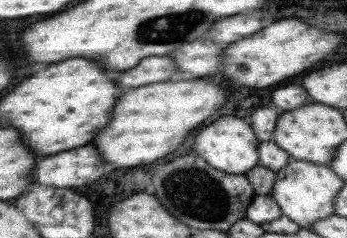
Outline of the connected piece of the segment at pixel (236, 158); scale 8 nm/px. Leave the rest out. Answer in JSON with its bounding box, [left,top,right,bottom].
[194,116,260,175]

